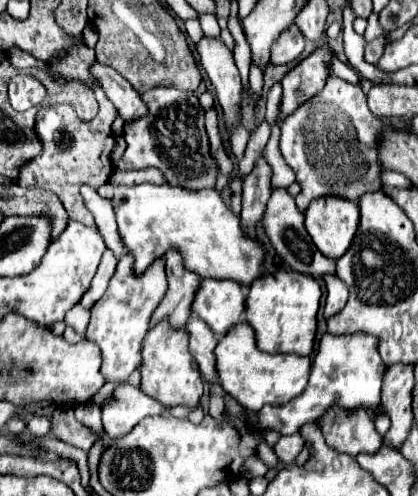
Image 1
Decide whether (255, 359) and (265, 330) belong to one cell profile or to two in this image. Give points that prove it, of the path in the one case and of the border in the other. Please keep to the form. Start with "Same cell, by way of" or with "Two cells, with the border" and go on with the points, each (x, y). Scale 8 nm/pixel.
Two cells, with the border (243, 319), (253, 328), (256, 344), (265, 353), (297, 354), (312, 357)

